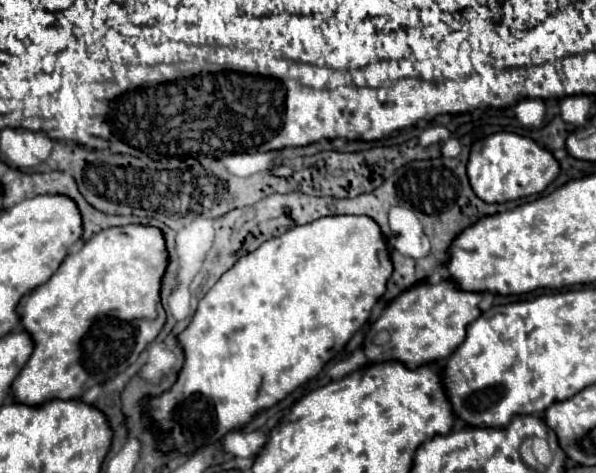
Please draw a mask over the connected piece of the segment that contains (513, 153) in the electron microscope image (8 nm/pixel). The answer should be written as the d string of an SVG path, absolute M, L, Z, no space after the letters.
M494 133L480 139L470 149L466 173L474 193L486 203L504 203L542 193L558 175L558 161L550 151L528 137L516 133Z

